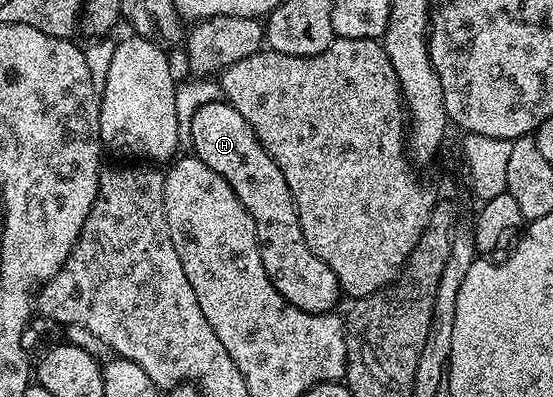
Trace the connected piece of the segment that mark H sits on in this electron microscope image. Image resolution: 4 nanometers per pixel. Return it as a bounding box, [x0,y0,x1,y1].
[189,100,339,314]

